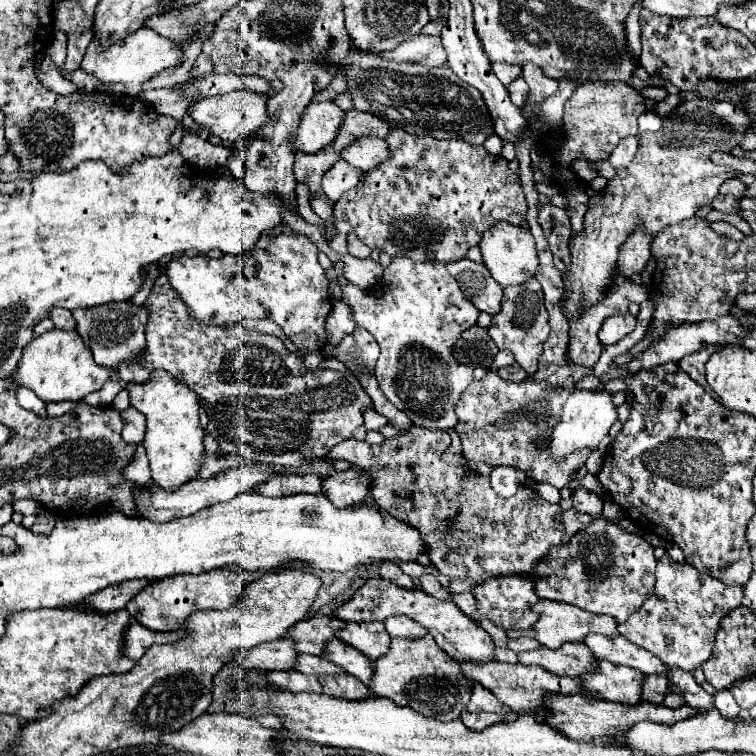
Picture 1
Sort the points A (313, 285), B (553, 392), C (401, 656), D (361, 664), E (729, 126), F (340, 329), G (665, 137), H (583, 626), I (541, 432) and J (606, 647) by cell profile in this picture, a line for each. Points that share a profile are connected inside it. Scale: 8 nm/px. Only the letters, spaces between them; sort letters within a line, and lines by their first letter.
A
B I
C
D
E G
F
H
J

